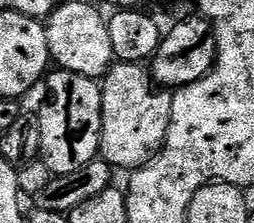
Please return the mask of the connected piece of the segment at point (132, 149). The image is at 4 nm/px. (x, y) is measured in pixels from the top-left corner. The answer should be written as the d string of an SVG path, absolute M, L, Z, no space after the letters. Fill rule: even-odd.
M114 62L101 84L100 158L118 172L132 173L145 167L161 152L173 124L173 95L157 86L150 68L139 63Z

